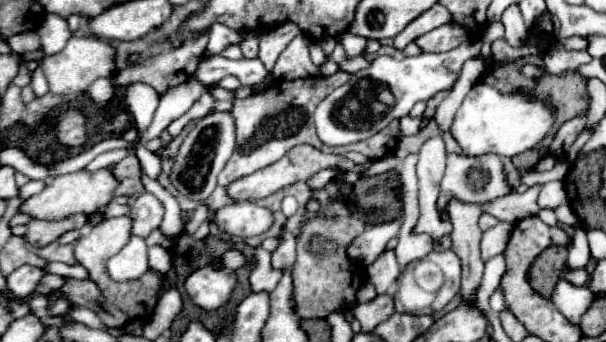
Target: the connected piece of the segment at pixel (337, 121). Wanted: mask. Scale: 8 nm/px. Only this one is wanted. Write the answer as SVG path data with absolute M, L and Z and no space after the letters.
M480 39L464 41L446 53L422 53L416 57L376 57L368 69L352 75L352 79L334 89L314 111L316 133L328 147L342 147L372 137L384 129L394 117L404 117L418 101L428 101L440 91L454 87L462 65L480 55Z

